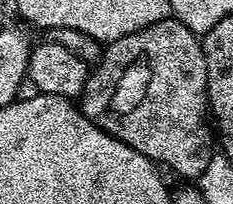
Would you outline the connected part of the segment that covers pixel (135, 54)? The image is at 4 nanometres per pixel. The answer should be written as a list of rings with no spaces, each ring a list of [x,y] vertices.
[[[176,18],[160,20],[151,26],[147,26],[143,30],[139,30],[135,34],[127,34],[118,40],[108,41],[108,43],[104,45],[101,59],[92,65],[89,77],[85,83],[85,88],[81,91],[79,97],[79,107],[82,114],[85,115],[96,128],[103,129],[105,133],[115,137],[119,142],[123,142],[127,146],[139,150],[139,154],[143,154],[147,159],[152,160],[154,164],[158,166],[164,166],[164,164],[166,164],[171,171],[178,172],[181,176],[189,176],[185,178],[201,177],[215,153],[215,132],[211,127],[209,87],[207,86],[207,62],[203,58],[201,40],[199,39],[198,33],[193,32],[187,26],[183,26],[183,22]]]

